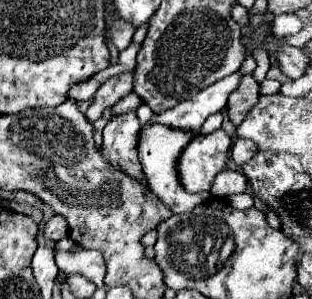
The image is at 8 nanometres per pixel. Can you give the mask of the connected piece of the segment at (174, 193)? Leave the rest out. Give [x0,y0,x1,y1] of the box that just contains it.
[139,124,209,214]

